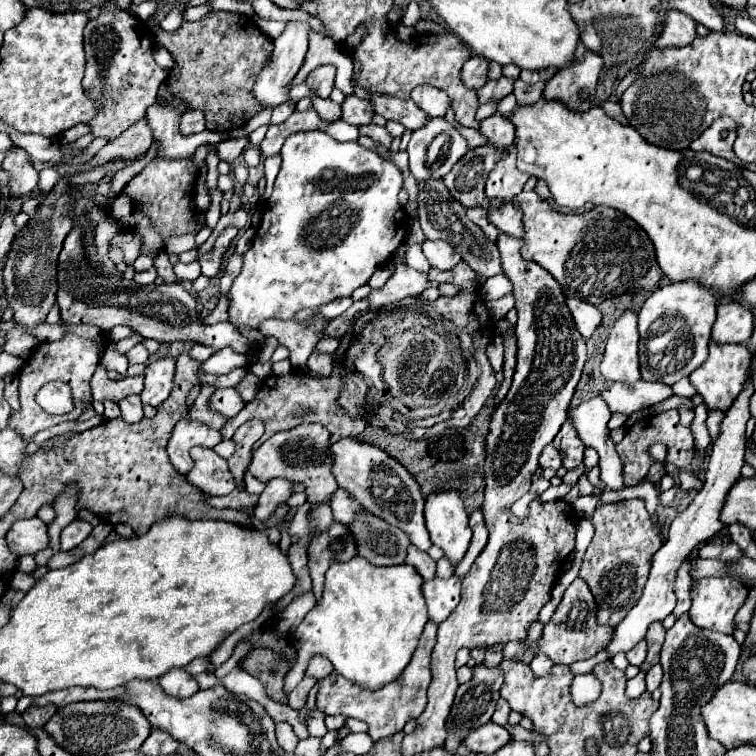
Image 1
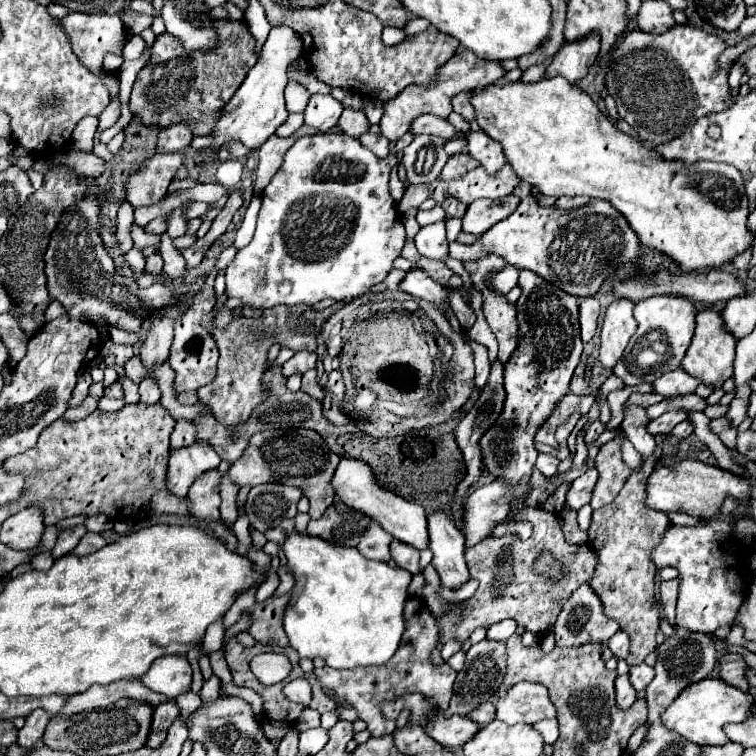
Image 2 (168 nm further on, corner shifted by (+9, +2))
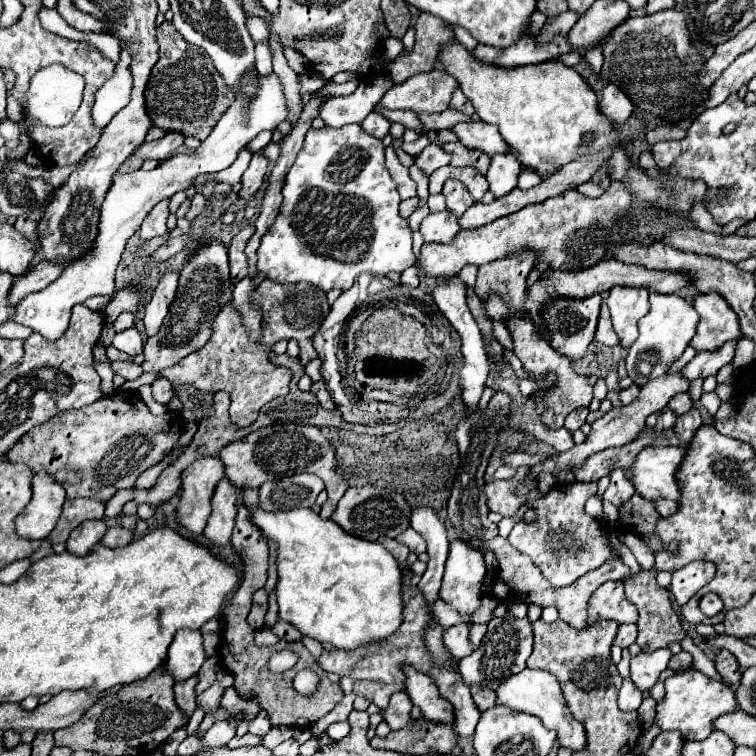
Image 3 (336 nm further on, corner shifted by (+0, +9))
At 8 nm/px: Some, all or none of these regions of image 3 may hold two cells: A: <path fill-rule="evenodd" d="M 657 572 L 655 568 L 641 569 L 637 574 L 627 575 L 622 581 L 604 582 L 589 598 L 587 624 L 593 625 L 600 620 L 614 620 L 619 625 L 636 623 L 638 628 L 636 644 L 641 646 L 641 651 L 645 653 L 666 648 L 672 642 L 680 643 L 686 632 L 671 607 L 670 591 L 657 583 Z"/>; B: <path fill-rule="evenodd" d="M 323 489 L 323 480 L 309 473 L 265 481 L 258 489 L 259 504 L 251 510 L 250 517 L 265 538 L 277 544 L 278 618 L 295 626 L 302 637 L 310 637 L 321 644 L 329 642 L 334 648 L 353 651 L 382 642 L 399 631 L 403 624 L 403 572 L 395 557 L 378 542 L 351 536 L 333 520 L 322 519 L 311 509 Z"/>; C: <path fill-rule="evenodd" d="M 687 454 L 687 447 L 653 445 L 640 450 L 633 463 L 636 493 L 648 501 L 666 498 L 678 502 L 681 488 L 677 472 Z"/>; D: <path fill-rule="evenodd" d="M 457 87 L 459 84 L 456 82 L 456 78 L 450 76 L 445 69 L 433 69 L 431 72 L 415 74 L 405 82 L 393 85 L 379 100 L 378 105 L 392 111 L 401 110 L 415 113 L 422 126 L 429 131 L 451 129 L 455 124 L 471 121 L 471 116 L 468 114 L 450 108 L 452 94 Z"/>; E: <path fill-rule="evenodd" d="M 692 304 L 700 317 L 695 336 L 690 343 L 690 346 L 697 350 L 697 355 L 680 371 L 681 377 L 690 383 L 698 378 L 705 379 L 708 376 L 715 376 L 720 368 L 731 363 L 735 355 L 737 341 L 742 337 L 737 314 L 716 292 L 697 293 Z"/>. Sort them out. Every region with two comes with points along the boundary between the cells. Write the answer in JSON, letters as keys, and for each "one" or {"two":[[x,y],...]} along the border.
{"A":{"two":[[622,581],[624,596],[637,610],[636,622]]},"B":{"two":[[257,506],[264,511],[280,511],[294,507],[310,508]]},"C":"one","D":{"two":[[449,108],[433,113],[420,113],[418,115]]},"E":{"two":[[736,341],[727,341],[718,349],[710,352],[697,352]]}}

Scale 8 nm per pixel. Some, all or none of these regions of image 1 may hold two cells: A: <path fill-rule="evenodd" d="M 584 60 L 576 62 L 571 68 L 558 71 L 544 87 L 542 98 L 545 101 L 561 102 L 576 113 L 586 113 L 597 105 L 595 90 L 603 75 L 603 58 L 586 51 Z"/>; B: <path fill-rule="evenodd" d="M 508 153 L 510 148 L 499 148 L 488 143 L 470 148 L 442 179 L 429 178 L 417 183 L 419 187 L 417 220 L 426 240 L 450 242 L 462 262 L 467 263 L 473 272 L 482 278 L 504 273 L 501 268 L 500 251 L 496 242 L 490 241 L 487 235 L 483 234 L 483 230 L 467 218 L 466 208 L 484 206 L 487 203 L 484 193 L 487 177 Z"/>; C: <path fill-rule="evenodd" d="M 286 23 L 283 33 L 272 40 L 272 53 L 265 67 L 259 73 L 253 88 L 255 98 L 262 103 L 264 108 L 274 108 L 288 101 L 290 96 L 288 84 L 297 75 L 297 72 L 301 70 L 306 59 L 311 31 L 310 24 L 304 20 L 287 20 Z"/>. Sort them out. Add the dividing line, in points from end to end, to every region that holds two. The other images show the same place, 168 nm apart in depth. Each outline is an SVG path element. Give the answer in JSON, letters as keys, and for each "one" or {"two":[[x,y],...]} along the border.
{"A":"one","B":{"two":[[442,179],[446,188],[466,207]]},"C":"one"}

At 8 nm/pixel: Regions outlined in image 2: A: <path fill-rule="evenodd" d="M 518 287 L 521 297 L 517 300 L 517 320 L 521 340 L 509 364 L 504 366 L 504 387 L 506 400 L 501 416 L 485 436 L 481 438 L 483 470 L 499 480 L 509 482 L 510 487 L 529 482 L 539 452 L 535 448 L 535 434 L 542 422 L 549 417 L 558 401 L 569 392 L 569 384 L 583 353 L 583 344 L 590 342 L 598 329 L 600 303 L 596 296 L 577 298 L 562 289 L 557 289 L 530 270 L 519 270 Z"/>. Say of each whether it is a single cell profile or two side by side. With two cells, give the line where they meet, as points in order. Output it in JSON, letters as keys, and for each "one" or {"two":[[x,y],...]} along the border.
{"A":{"two":[[580,299],[578,302],[578,321],[580,338],[583,343]]}}

